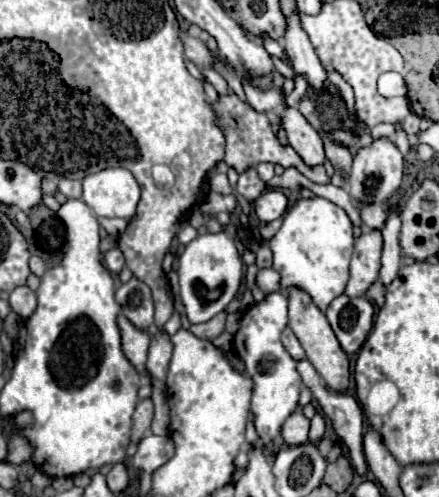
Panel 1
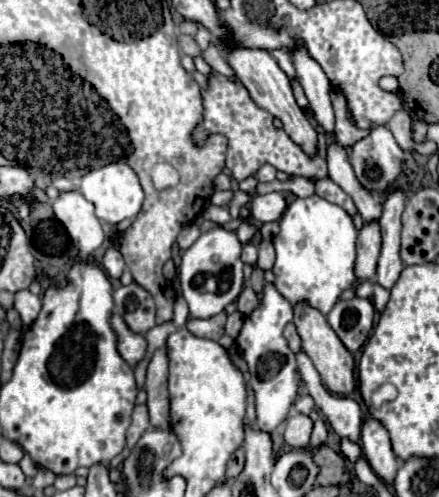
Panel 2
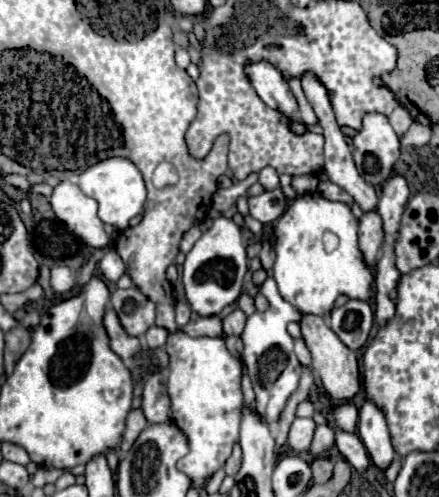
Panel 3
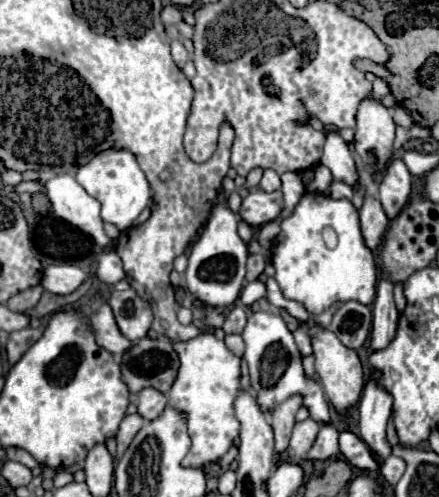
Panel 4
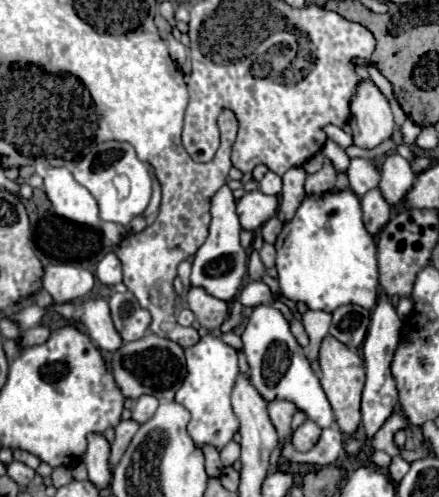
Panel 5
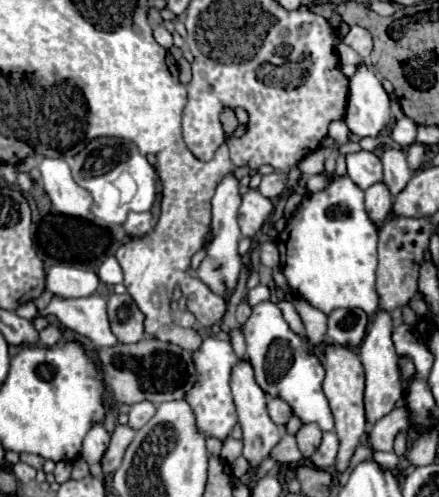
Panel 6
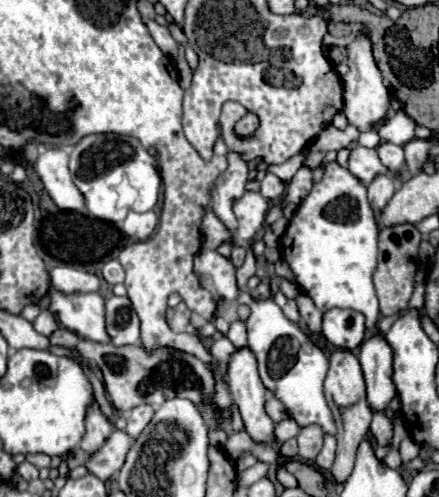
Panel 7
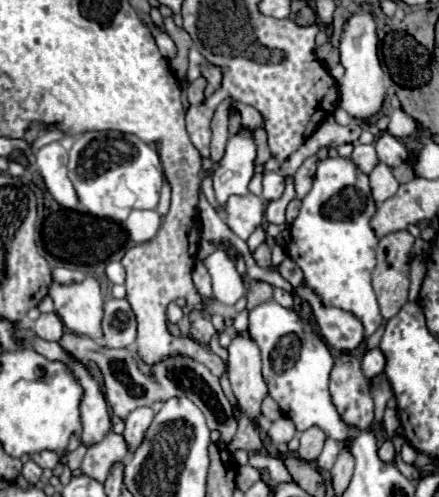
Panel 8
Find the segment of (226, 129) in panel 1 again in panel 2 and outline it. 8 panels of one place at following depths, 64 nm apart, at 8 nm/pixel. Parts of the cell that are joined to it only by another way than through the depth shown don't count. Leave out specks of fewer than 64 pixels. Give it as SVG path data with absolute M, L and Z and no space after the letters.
M212 70L212 74L208 74L206 78L208 78L208 86L202 92L204 114L198 126L194 128L192 138L198 146L202 146L212 134L226 136L228 138L226 166L230 168L232 176L238 182L254 176L264 164L272 164L276 170L286 172L288 176L304 176L312 180L320 180L328 176L324 156L320 152L316 152L314 156L306 154L302 146L298 146L282 128L276 128L274 116L252 100L250 92L244 88L244 84L238 78L232 80L216 70Z

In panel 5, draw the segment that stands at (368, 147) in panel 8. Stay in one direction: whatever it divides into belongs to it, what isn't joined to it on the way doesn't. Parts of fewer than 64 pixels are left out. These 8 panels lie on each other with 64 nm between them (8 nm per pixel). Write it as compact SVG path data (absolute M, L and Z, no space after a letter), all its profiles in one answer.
M352 158L348 166L350 186L358 196L364 196L370 188L376 188L380 182L380 170L372 160L366 158Z

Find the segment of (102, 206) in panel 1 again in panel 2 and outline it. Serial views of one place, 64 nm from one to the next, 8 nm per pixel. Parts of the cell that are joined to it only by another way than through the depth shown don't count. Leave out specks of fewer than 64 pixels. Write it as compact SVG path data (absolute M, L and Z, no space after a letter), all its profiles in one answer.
M112 162L102 168L90 170L80 180L80 192L96 206L96 216L108 224L118 224L126 218L136 218L144 202L144 190L140 186L138 174L126 162Z

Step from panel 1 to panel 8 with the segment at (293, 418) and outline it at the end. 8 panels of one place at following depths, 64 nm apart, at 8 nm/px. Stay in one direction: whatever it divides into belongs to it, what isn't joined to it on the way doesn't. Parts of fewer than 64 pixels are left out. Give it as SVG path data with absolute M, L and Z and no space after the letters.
M308 428L306 432L300 434L300 450L298 450L298 456L306 462L314 462L322 448L324 448L324 442L326 442L326 436L320 428Z

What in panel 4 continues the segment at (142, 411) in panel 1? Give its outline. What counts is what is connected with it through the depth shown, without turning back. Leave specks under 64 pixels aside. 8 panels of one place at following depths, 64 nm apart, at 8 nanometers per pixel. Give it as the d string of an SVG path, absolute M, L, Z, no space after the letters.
M132 414L132 416L126 416L116 432L116 444L118 444L118 450L116 450L116 460L126 452L128 444L132 442L132 438L136 436L136 432L142 428L144 424L144 418Z

